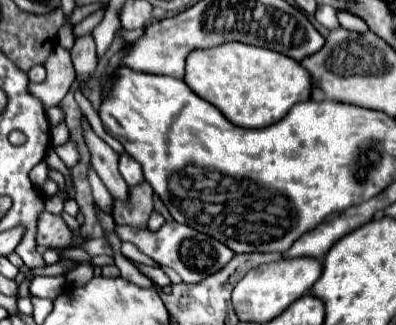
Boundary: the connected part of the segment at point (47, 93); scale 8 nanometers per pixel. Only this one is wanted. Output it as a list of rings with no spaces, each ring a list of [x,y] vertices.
[[[57,45],[51,57],[47,57],[45,61],[45,69],[47,69],[47,79],[43,83],[29,83],[29,93],[39,97],[45,109],[49,109],[61,103],[71,83],[75,81],[75,69],[71,69],[69,51]]]

